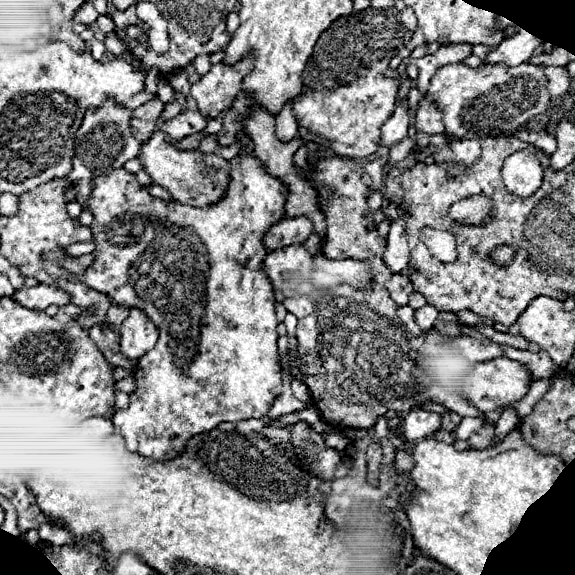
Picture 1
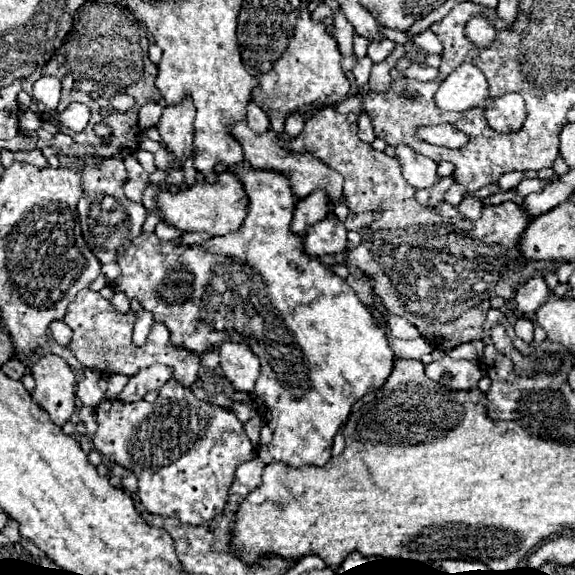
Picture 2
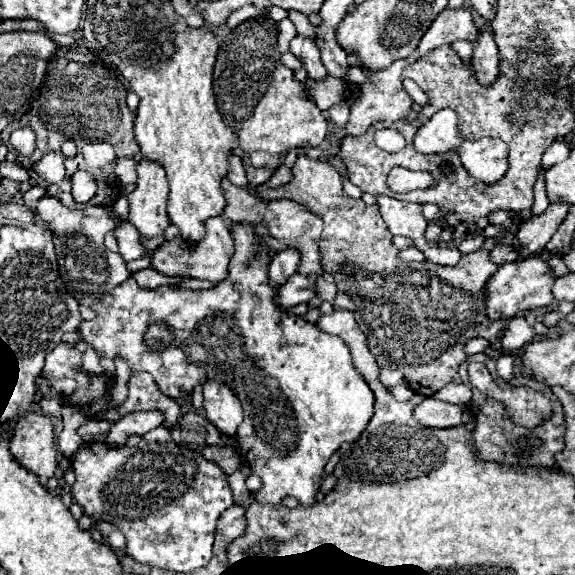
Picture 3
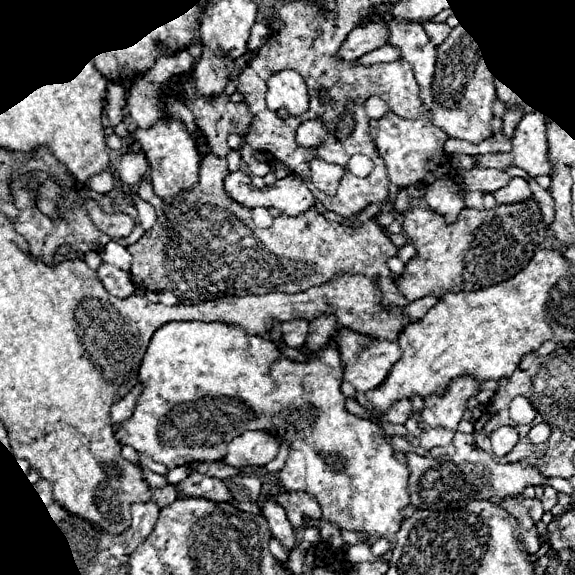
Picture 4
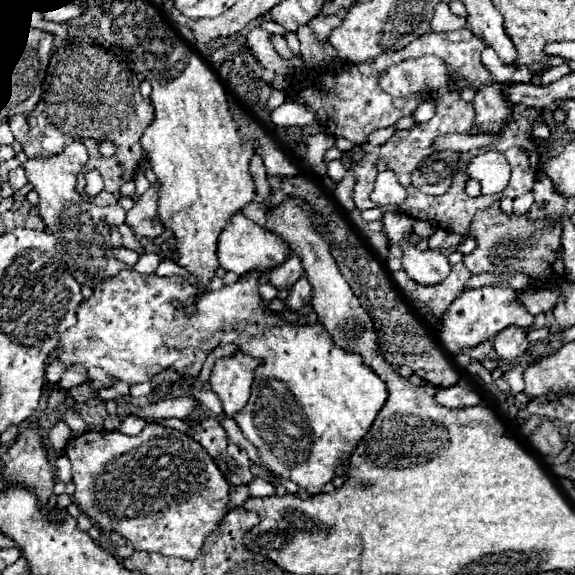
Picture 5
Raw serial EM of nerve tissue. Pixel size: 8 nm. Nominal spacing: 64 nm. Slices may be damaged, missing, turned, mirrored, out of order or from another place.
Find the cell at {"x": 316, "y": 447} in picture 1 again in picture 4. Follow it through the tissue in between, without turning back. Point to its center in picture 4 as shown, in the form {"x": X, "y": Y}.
{"x": 120, "y": 285}

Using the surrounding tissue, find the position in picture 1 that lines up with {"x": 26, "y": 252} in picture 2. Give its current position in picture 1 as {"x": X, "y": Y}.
{"x": 18, "y": 122}

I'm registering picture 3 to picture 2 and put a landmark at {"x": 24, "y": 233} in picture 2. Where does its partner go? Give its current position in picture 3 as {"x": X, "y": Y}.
{"x": 4, "y": 284}

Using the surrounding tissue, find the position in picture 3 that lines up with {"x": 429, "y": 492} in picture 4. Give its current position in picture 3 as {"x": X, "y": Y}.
{"x": 84, "y": 279}

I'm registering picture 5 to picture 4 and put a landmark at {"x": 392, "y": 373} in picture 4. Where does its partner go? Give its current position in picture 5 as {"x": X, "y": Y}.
{"x": 213, "y": 231}

